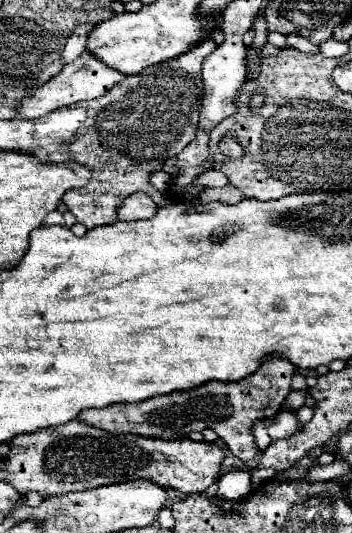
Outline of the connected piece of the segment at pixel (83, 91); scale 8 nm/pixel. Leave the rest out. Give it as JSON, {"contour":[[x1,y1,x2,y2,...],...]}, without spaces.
{"contour":[[83,51,81,57,77,57,77,61,73,63,67,63,63,67,61,73,57,73,51,81,47,81,45,85,37,87,31,97,27,97,25,103,21,103,19,107,19,115,17,119,37,119,37,117,43,117,59,107,67,107,67,105,73,105,77,101,83,101,83,99,95,99,95,97,101,97,105,95,115,83,119,83,125,75,117,73,115,69,107,67,105,63,101,63,97,57,93,57,93,53,89,51]]}

